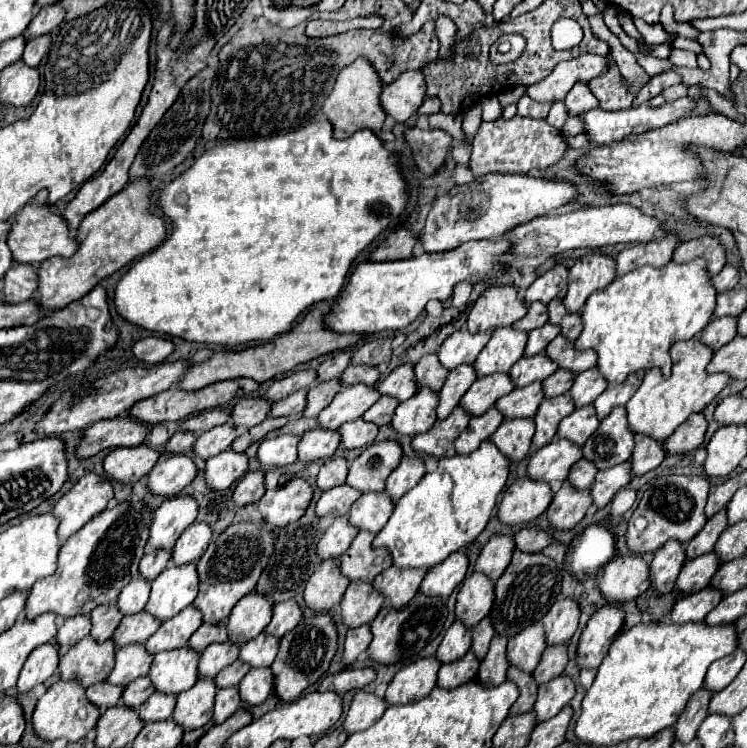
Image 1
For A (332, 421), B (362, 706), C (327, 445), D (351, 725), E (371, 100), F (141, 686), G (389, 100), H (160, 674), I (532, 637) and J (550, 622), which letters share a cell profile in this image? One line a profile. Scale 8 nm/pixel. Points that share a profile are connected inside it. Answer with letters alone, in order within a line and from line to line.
A
B D
C
E
F
G
H
I
J

